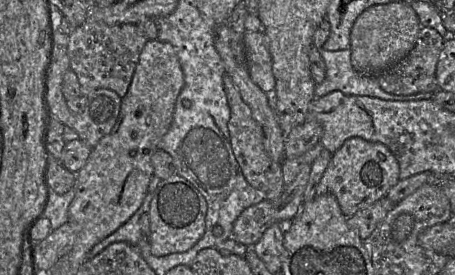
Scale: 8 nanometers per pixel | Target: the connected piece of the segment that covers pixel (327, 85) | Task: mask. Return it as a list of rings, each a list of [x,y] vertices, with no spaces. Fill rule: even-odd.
[[[321,49],[321,57],[326,66],[324,80],[315,86],[315,96],[322,97],[333,91],[346,95],[367,96],[389,101],[431,100],[433,93],[394,95],[379,86],[375,75],[364,75],[352,65],[351,50],[327,51]]]

